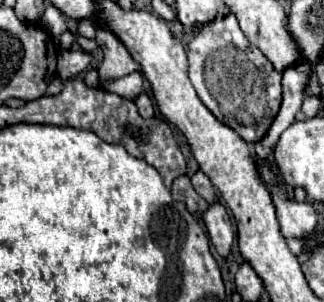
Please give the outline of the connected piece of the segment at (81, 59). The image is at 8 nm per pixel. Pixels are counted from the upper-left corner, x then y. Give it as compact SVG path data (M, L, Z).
M62 50L58 56L58 78L64 82L84 72L92 62L92 54L84 50Z

